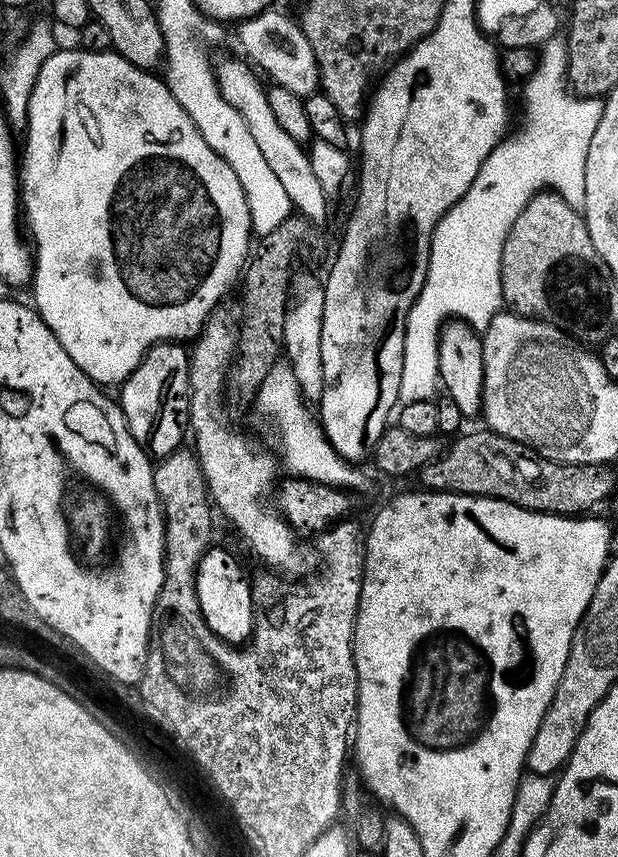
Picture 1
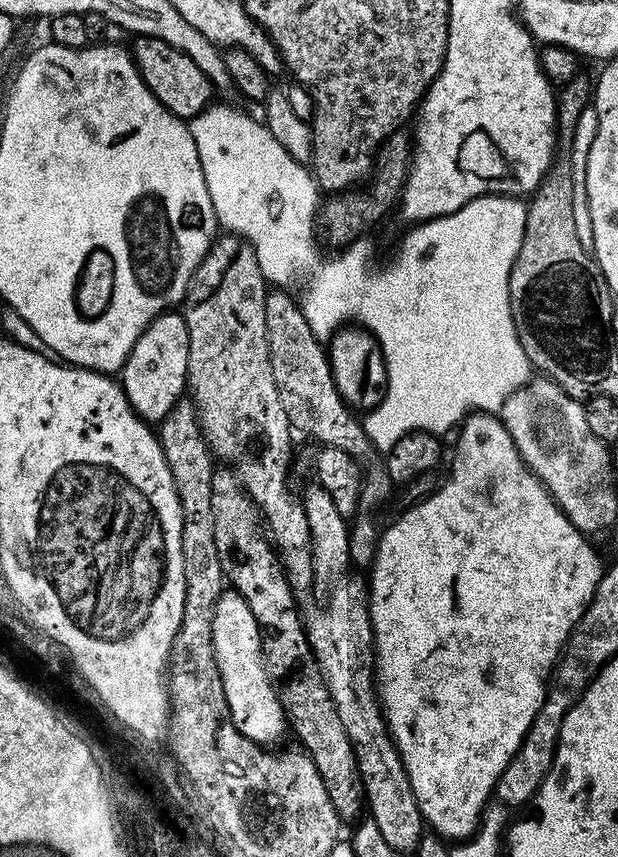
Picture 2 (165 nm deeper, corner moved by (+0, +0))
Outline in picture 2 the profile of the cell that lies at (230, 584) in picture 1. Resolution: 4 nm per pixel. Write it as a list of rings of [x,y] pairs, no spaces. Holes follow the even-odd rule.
[[[224,590],[216,599],[212,645],[215,648],[218,670],[222,674],[222,686],[232,725],[255,744],[271,745],[271,740],[278,739],[286,732],[286,717],[278,699],[277,685],[274,680],[272,684],[268,677],[269,665],[266,663],[261,626],[240,592]]]

